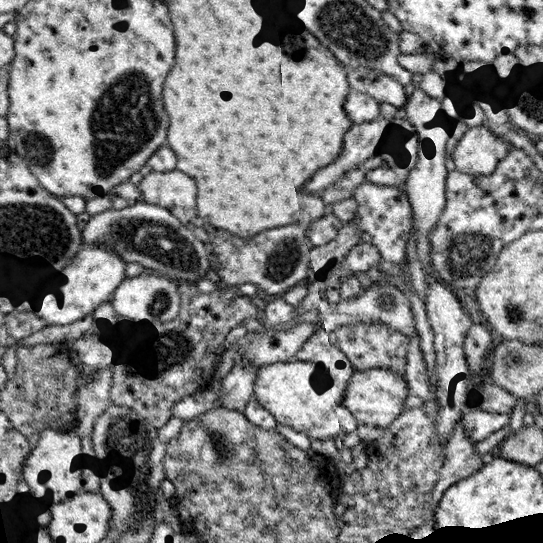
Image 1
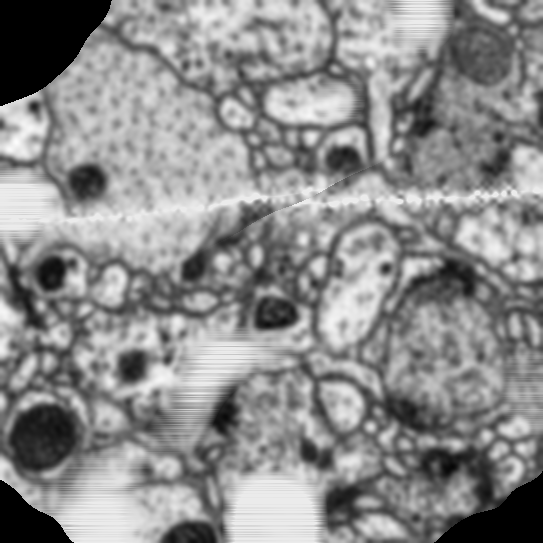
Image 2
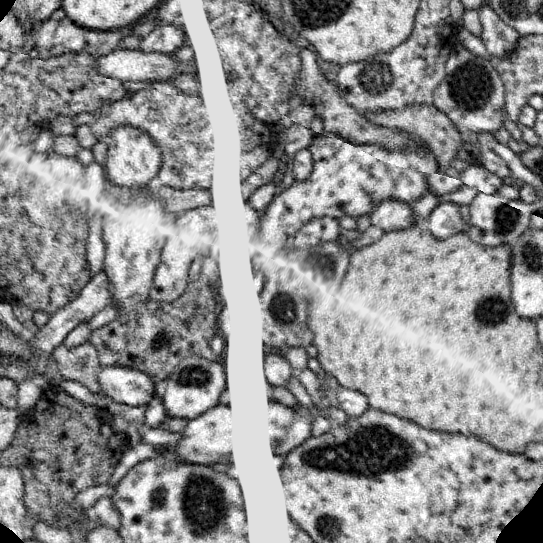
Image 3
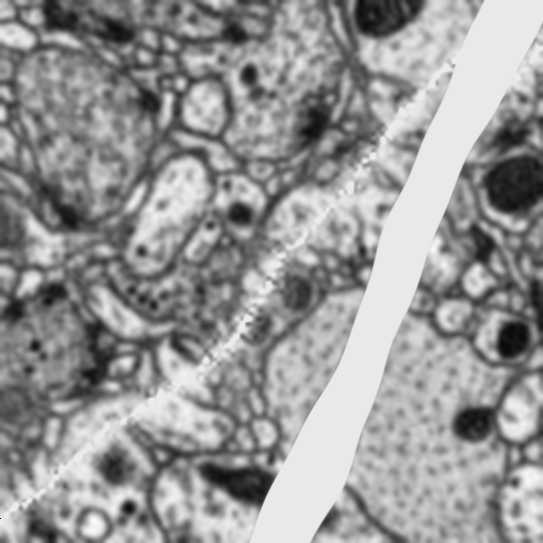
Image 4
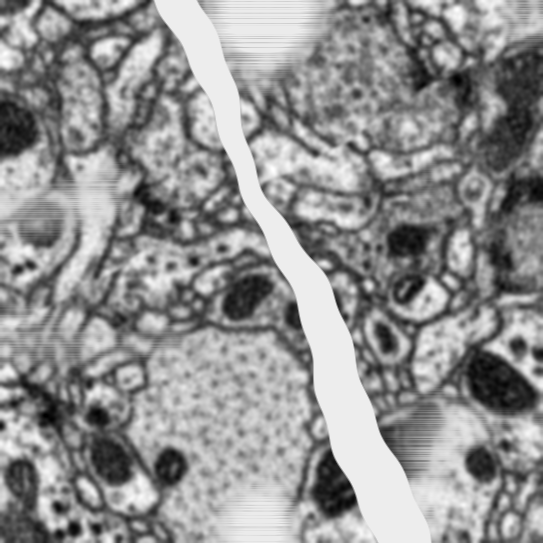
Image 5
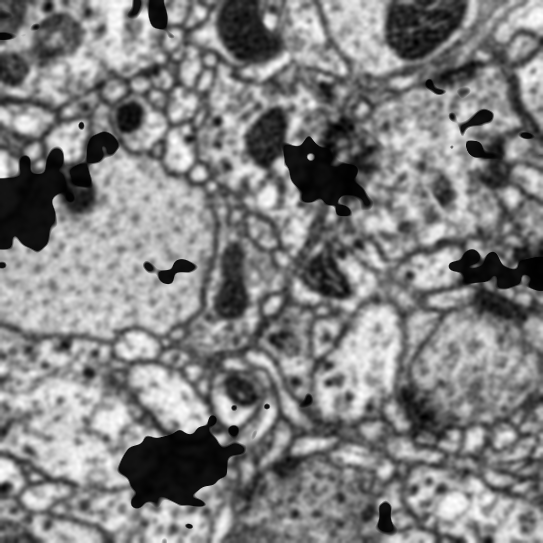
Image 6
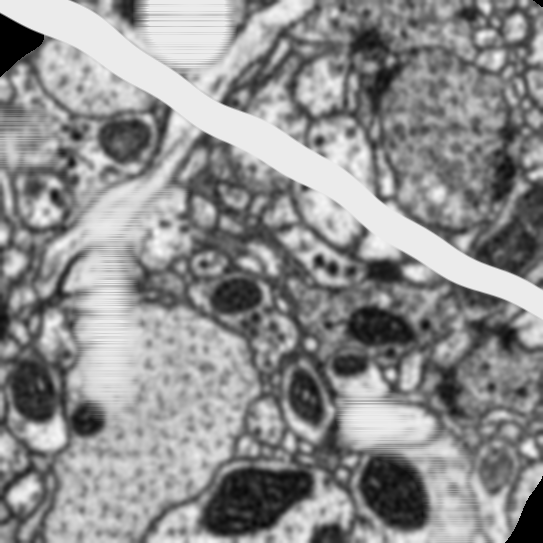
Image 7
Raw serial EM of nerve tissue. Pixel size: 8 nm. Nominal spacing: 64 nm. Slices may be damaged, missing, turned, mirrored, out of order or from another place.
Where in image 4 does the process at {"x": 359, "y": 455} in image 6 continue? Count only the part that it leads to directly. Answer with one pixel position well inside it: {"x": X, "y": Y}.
{"x": 117, "y": 315}

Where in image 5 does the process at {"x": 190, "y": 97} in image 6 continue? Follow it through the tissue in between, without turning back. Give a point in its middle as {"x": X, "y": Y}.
{"x": 98, "y": 335}

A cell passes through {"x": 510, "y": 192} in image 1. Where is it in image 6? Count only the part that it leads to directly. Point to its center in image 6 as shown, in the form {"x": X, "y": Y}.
{"x": 302, "y": 29}

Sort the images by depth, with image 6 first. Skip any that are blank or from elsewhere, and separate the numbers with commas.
6, 2, 4, 3, 5, 7, 1

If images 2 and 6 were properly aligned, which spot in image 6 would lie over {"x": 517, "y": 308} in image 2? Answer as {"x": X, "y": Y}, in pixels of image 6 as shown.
{"x": 493, "y": 454}

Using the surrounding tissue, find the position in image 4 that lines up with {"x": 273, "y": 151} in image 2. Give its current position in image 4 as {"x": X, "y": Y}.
{"x": 242, "y": 388}

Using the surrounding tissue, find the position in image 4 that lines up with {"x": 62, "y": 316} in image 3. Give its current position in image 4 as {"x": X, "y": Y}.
{"x": 87, "y": 232}

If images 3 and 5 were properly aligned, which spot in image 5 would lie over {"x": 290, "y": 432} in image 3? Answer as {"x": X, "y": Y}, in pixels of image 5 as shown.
{"x": 420, "y": 380}

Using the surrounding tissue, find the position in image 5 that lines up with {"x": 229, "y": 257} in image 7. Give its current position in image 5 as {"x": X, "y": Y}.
{"x": 227, "y": 260}

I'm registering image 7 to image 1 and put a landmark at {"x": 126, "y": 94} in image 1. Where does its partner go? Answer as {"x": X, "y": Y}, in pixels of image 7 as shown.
{"x": 225, "y": 519}

